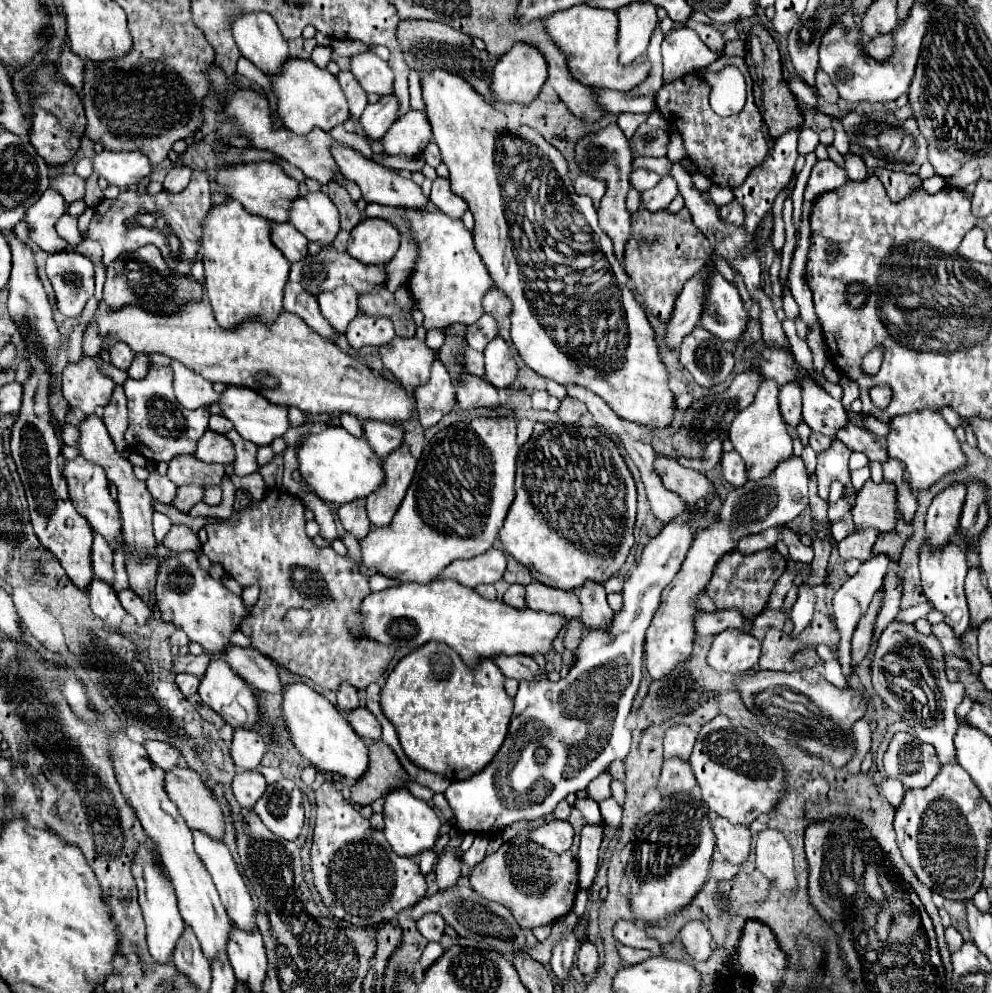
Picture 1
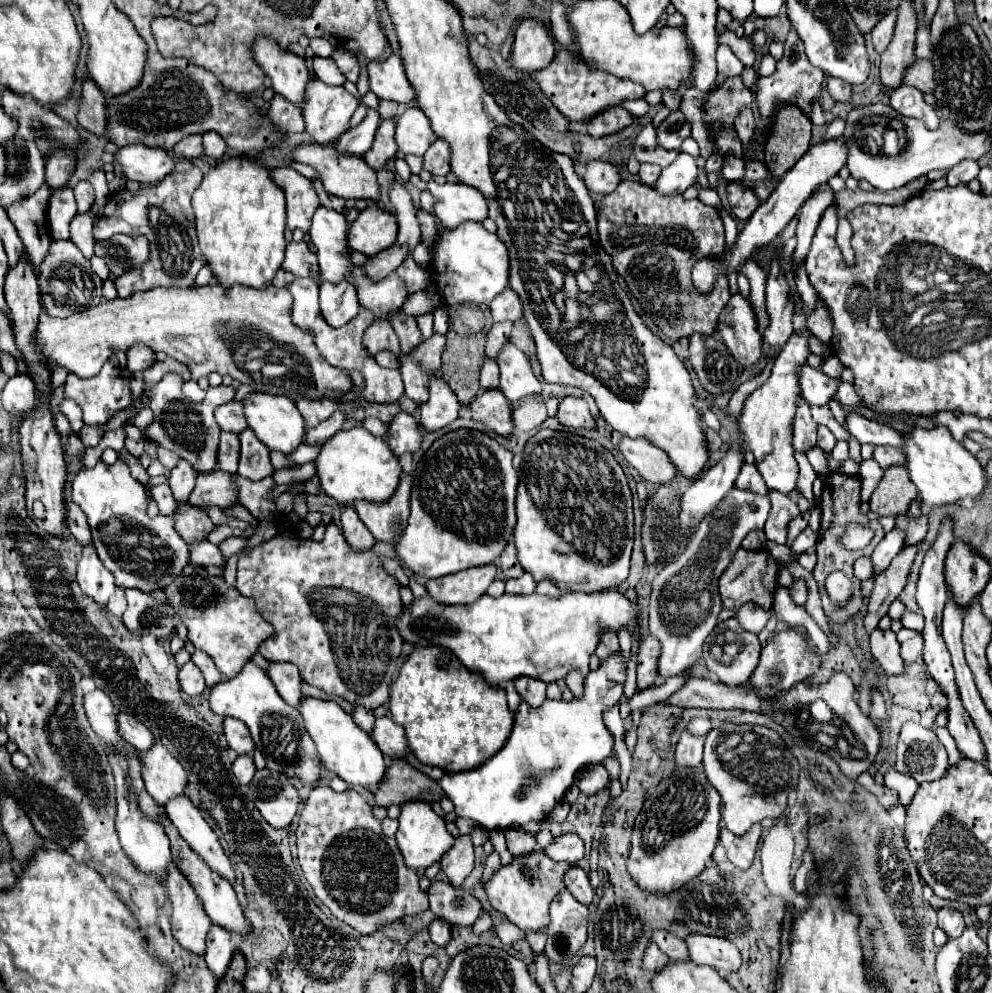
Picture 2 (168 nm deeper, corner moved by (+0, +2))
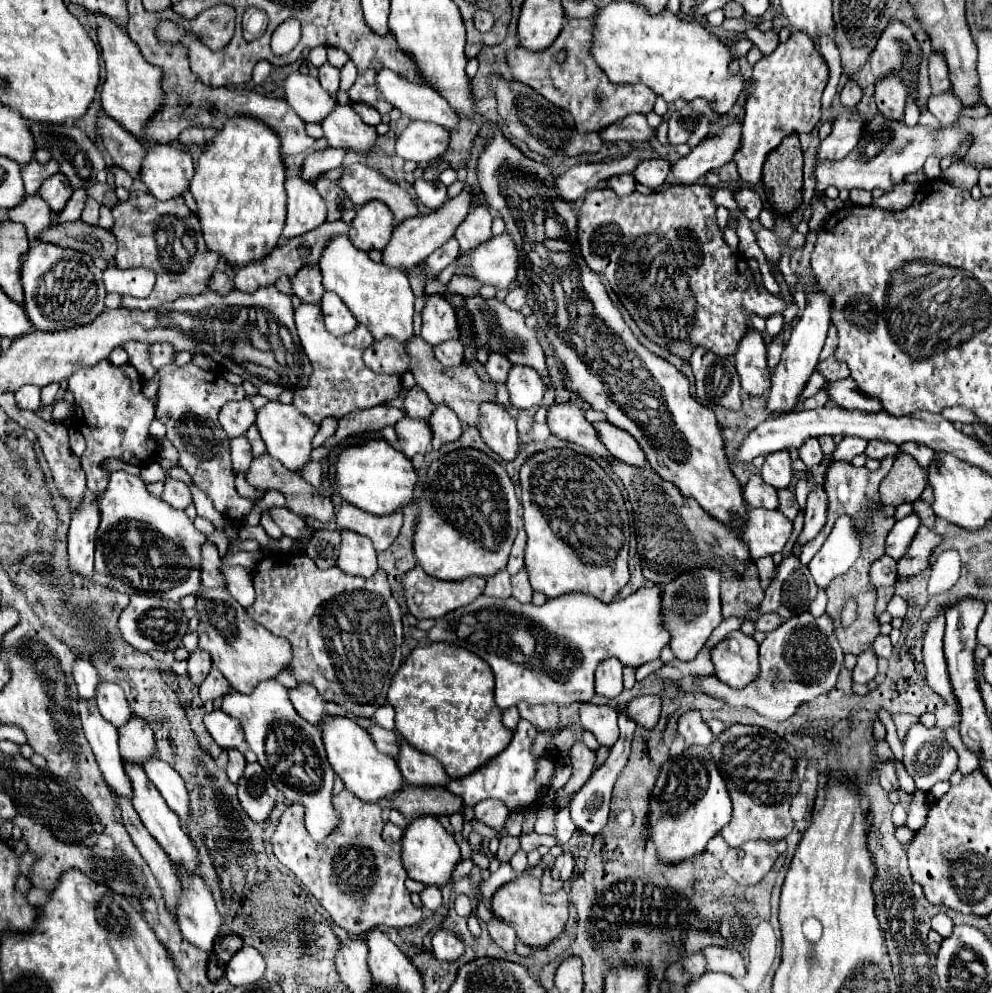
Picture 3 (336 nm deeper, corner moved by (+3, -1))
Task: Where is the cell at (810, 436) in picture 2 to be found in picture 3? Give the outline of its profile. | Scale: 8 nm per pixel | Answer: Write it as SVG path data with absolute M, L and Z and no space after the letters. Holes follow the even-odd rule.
M817 437L807 439L807 441L797 449L797 453L799 453L799 459L805 463L807 469L813 469L815 465L819 465L819 463L821 463L821 457L823 457L823 451L821 451L821 447L819 447Z

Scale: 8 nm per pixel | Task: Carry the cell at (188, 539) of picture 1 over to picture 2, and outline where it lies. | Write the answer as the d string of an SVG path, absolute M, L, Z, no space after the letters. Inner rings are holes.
M204 540L204 542L198 542L196 546L194 544L190 544L190 548L192 548L192 552L190 552L190 560L196 564L196 566L208 566L208 564L212 564L212 566L218 566L218 568L226 568L226 558L224 558L224 554L220 552L220 548L218 546L214 546L214 544L210 544L208 540Z

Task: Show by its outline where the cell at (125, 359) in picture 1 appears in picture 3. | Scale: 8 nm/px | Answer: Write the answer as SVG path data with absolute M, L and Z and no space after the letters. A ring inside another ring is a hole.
M151 345L151 347L149 347L149 361L151 361L151 365L153 365L155 369L171 363L171 359L173 359L171 347L159 347L159 345Z

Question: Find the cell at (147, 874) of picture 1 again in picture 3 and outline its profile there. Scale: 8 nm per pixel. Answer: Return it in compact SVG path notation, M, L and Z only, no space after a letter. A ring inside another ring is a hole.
M79 699L79 717L83 723L85 737L89 745L93 747L97 765L113 797L115 799L123 797L123 799L133 801L133 787L123 769L123 761L119 757L119 743L117 743L115 727L111 727L105 719L101 719L95 703L87 703L83 699Z

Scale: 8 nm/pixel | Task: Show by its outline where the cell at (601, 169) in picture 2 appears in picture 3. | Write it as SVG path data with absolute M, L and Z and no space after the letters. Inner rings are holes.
M623 173L623 175L615 175L611 179L607 179L607 187L613 189L617 195L627 195L635 189L635 179L631 173Z

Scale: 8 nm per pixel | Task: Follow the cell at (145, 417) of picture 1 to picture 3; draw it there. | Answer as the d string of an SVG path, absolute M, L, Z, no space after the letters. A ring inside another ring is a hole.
M193 363L183 367L165 365L159 369L159 389L163 391L163 405L155 409L155 417L167 427L167 439L179 451L181 467L193 477L193 483L213 501L215 509L229 521L239 523L253 507L251 499L245 499L235 489L235 473L231 471L229 437L217 421L219 409L227 401L245 399L243 387L227 383L219 373L197 369Z

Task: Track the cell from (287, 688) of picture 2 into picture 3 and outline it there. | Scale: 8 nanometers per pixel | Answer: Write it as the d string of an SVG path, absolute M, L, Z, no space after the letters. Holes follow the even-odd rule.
M299 683L289 689L289 699L295 707L295 711L309 723L319 725L319 721L327 715L323 699L319 697L317 689L307 683Z

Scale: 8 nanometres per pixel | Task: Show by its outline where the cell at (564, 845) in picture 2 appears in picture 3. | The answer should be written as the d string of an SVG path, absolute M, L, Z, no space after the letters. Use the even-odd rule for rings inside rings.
M563 851L557 859L555 859L555 865L551 869L551 877L555 879L569 879L573 875L573 869L575 869L575 857L571 851Z

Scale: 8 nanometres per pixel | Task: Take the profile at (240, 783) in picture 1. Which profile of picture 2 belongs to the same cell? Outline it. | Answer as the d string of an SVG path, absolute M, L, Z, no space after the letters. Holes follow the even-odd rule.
M238 756L232 764L232 772L234 776L238 778L238 782L244 786L244 784L250 784L256 768L254 768L254 762L252 762L252 756Z

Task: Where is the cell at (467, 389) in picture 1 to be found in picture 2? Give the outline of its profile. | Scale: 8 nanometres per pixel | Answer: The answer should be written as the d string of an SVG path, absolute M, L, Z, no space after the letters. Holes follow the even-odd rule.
M486 390L470 404L472 418L484 424L490 432L510 438L512 436L512 406L500 390Z

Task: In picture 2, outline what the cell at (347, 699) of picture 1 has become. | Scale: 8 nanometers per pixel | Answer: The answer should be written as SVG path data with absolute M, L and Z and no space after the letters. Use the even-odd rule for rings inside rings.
M356 706L352 718L354 718L354 722L356 722L362 730L366 730L368 734L372 732L372 726L374 726L374 720L376 720L374 712L370 712L370 710L364 708L364 706Z

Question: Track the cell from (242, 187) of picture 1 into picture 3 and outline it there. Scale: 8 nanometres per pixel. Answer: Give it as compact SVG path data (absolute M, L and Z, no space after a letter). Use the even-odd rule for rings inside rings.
M289 177L285 181L287 191L287 223L283 237L291 239L313 231L321 223L325 223L325 203L319 197L313 183L303 177Z

